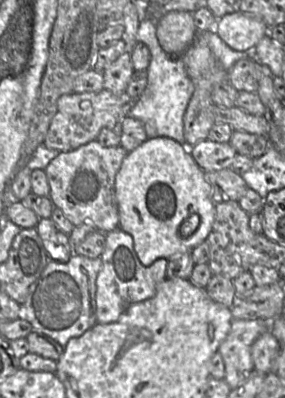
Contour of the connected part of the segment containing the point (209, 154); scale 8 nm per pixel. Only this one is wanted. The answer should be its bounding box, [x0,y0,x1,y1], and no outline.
[190,139,237,172]

